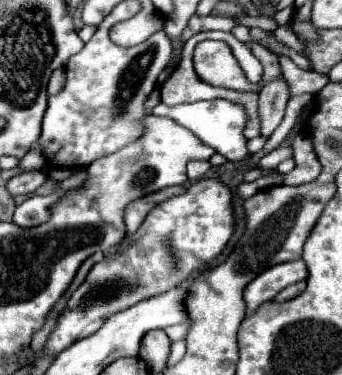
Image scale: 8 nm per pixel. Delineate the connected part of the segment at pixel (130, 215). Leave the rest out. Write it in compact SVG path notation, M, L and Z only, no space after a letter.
M165 187L161 191L155 191L151 195L145 195L145 197L139 197L135 201L131 201L127 207L125 207L125 227L129 233L137 231L137 227L143 223L145 215L161 201L173 197L173 195L179 195L181 191L185 191L185 187Z

